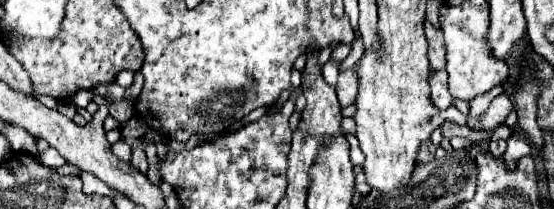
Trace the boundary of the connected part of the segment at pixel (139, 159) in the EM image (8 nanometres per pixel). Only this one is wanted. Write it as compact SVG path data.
M138 142L138 144L134 144L134 158L132 158L132 166L136 166L136 168L140 168L140 172L146 172L148 170L148 158L146 158L146 154L144 154L144 148L142 148L142 144Z

